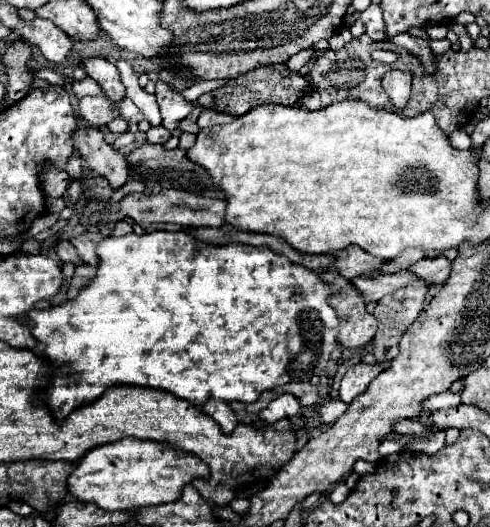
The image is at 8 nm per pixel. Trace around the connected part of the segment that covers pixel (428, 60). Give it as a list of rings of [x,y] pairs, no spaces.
[[[399,33],[399,35],[387,35],[389,43],[397,45],[397,47],[403,47],[407,49],[413,57],[417,57],[421,61],[421,67],[425,69],[425,73],[435,73],[435,57],[431,53],[431,47],[429,47],[429,41],[427,39],[421,39],[421,37],[413,37],[409,33]]]

